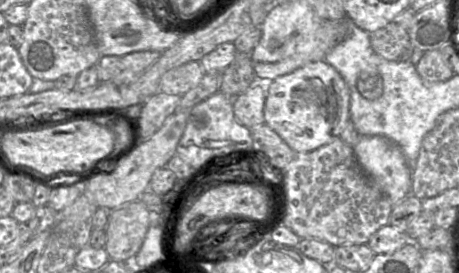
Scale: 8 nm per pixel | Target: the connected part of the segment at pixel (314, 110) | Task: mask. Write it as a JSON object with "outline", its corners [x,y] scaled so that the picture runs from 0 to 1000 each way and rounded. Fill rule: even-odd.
{"outline":[[[708,220],[680,227],[580,308],[575,447],[645,560],[682,553],[739,505],[763,429],[763,330]]]}

